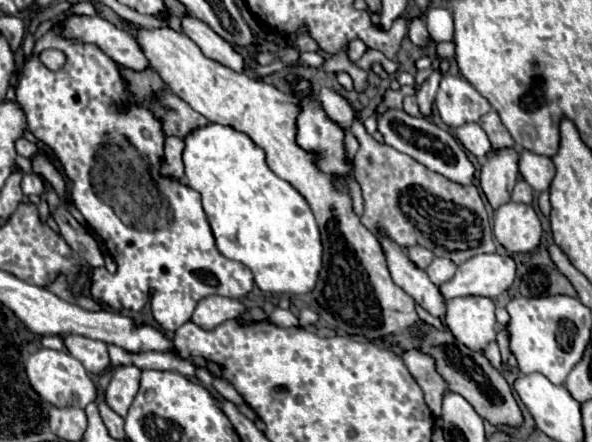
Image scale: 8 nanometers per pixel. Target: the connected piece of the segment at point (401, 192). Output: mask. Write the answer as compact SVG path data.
M355 118L351 132L359 140L355 154L355 178L363 190L365 212L361 222L375 234L383 234L397 242L403 250L419 244L435 256L463 264L471 256L495 252L489 214L479 196L477 186L463 188L437 172L431 172L411 156L373 140L363 124Z

